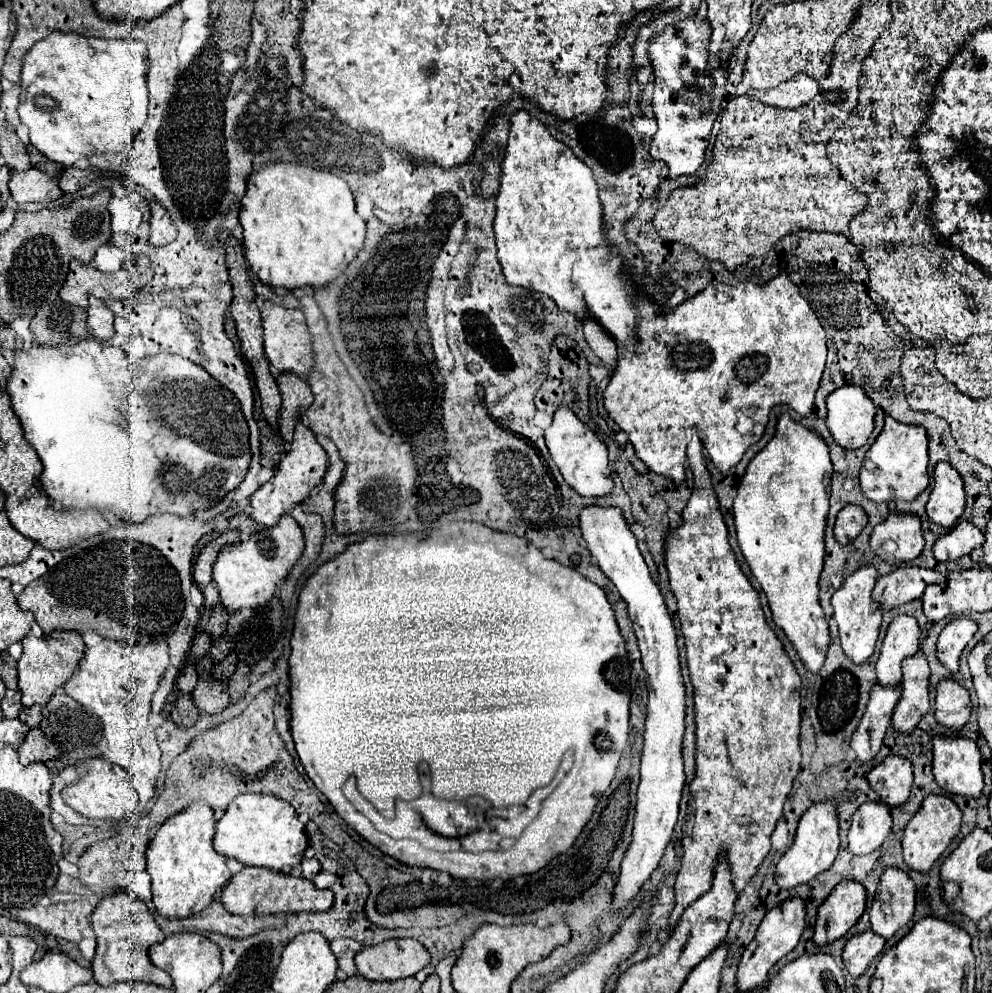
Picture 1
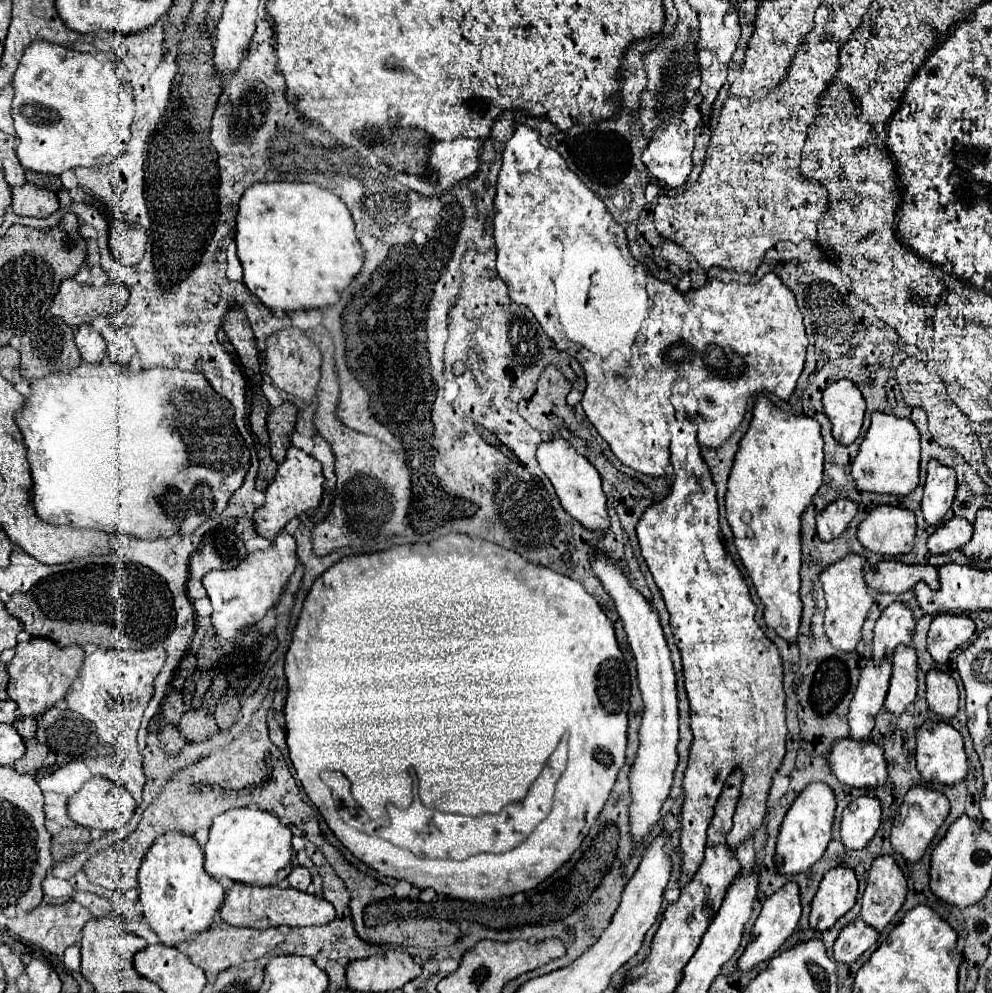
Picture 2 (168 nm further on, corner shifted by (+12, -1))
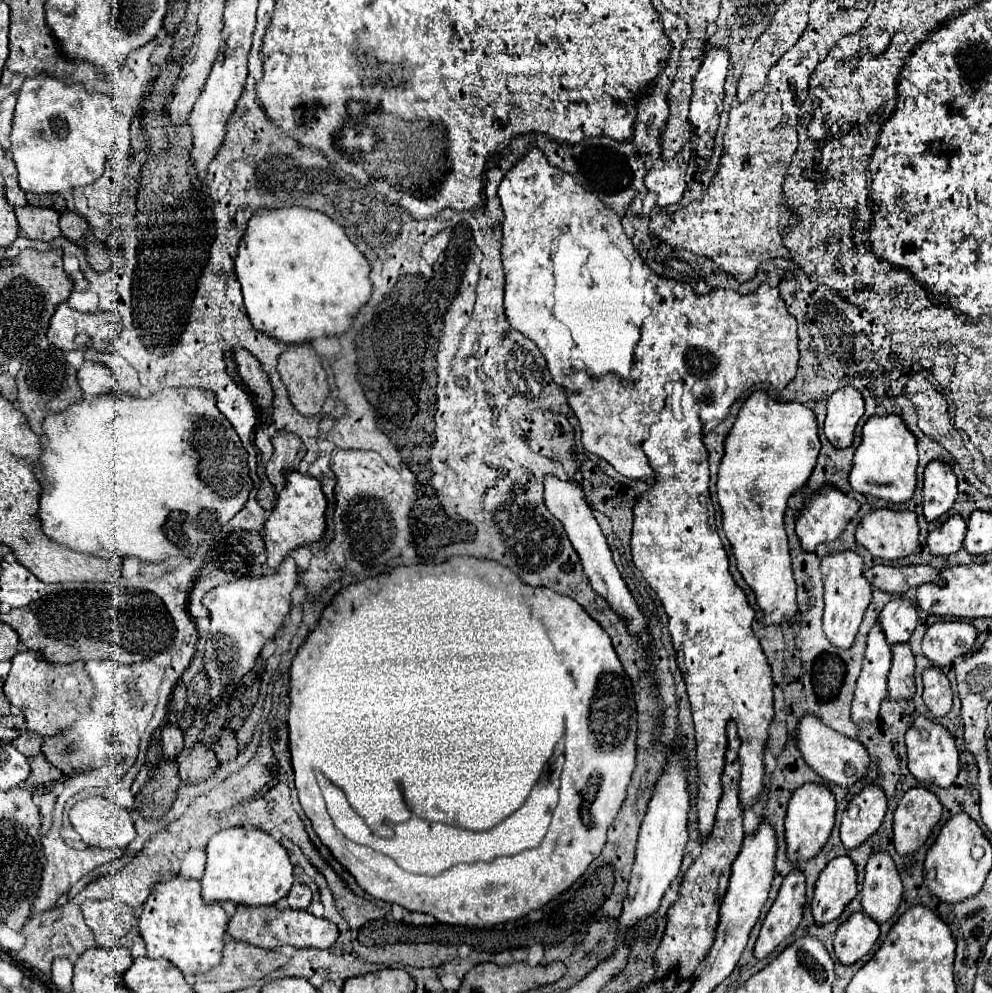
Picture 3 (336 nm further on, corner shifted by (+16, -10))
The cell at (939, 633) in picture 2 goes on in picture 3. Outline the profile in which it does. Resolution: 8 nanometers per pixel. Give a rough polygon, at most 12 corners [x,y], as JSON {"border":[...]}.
{"border":[[936,622],[922,638],[934,666],[972,652],[976,628]]}

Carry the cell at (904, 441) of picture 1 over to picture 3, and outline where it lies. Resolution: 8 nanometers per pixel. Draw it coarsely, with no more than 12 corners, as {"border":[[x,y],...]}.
{"border":[[896,414],[862,426],[850,486],[888,502],[916,490],[916,438]]}

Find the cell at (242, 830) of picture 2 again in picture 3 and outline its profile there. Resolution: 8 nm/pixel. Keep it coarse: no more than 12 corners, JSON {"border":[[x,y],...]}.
{"border":[[228,828],[206,848],[204,902],[272,906],[292,884],[284,846]]}

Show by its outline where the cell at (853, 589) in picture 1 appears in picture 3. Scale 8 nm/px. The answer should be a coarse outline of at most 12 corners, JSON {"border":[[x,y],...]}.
{"border":[[856,552],[822,560],[824,634],[852,646],[872,586]]}

